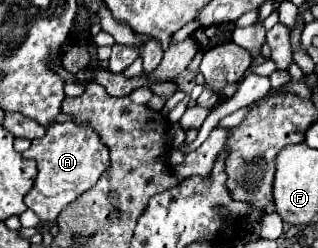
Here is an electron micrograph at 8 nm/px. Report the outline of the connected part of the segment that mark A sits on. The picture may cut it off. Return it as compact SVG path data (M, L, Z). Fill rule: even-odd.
M66 122L50 126L46 136L32 140L32 146L22 156L32 158L38 164L38 176L24 202L38 214L40 220L54 220L70 202L90 190L90 186L96 186L104 170L110 168L110 150L88 122Z

